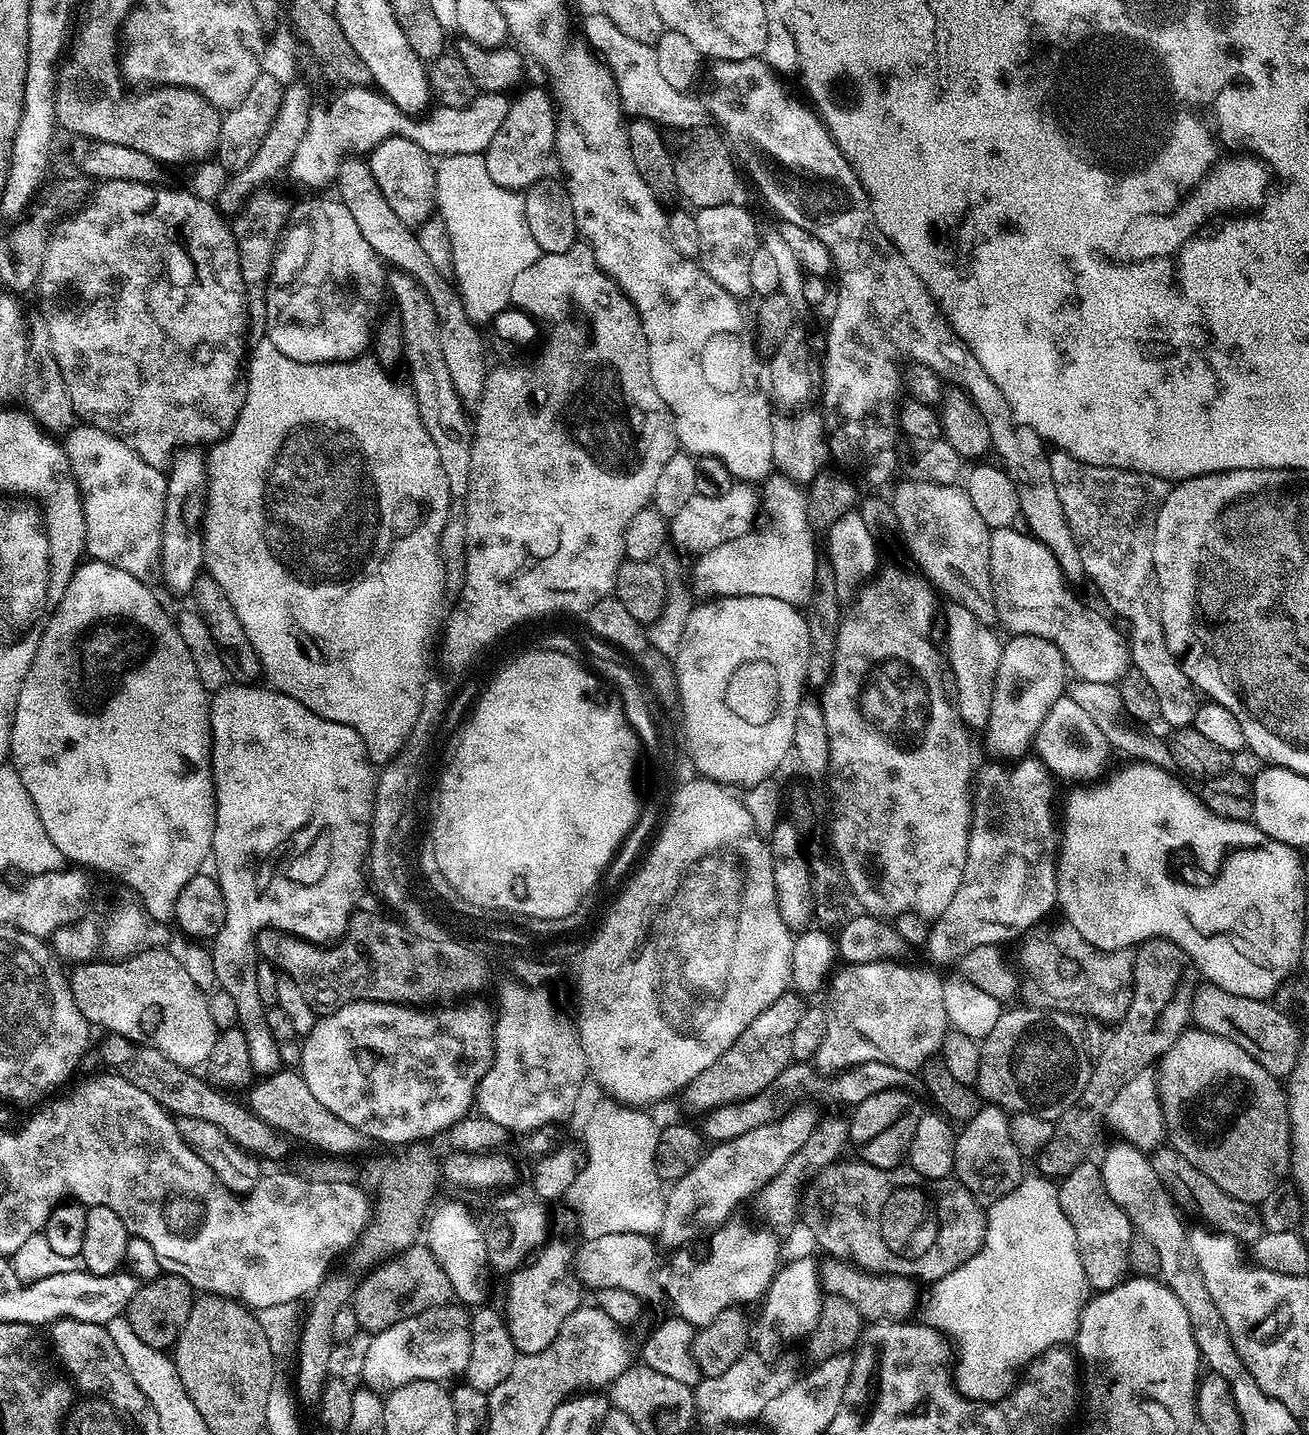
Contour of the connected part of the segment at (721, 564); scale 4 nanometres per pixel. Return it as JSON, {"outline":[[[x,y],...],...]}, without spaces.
{"outline":[[[776,478],[776,481],[772,484],[772,489],[768,492],[768,497],[763,497],[762,504],[768,507],[768,512],[772,516],[776,516],[780,512],[780,508],[784,508],[784,528],[780,528],[775,532],[774,529],[768,528],[765,532],[756,532],[757,530],[749,530],[744,532],[738,538],[734,538],[730,542],[722,542],[722,546],[714,546],[714,550],[709,552],[701,552],[695,557],[696,565],[692,568],[692,592],[696,598],[719,598],[721,596],[765,596],[766,598],[782,598],[789,604],[796,607],[805,607],[808,600],[813,593],[817,577],[818,570],[816,570],[816,548],[814,546],[814,538],[816,538],[814,531],[808,524],[808,518],[806,518],[806,495],[805,491],[801,488],[801,485],[797,481],[789,480],[787,478]]]}

